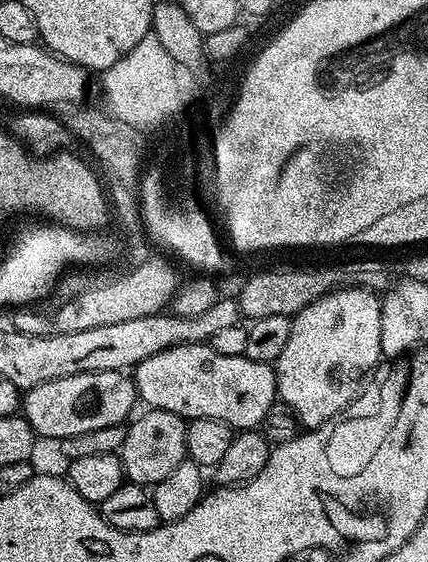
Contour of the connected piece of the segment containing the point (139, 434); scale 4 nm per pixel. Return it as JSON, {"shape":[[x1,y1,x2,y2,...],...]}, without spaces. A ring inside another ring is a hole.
{"shape":[[145,409,142,412,141,416,138,414,125,427,125,436,119,454,126,480,137,483,143,488,152,489,186,459,187,433,185,428,187,423,175,413,152,409]]}

